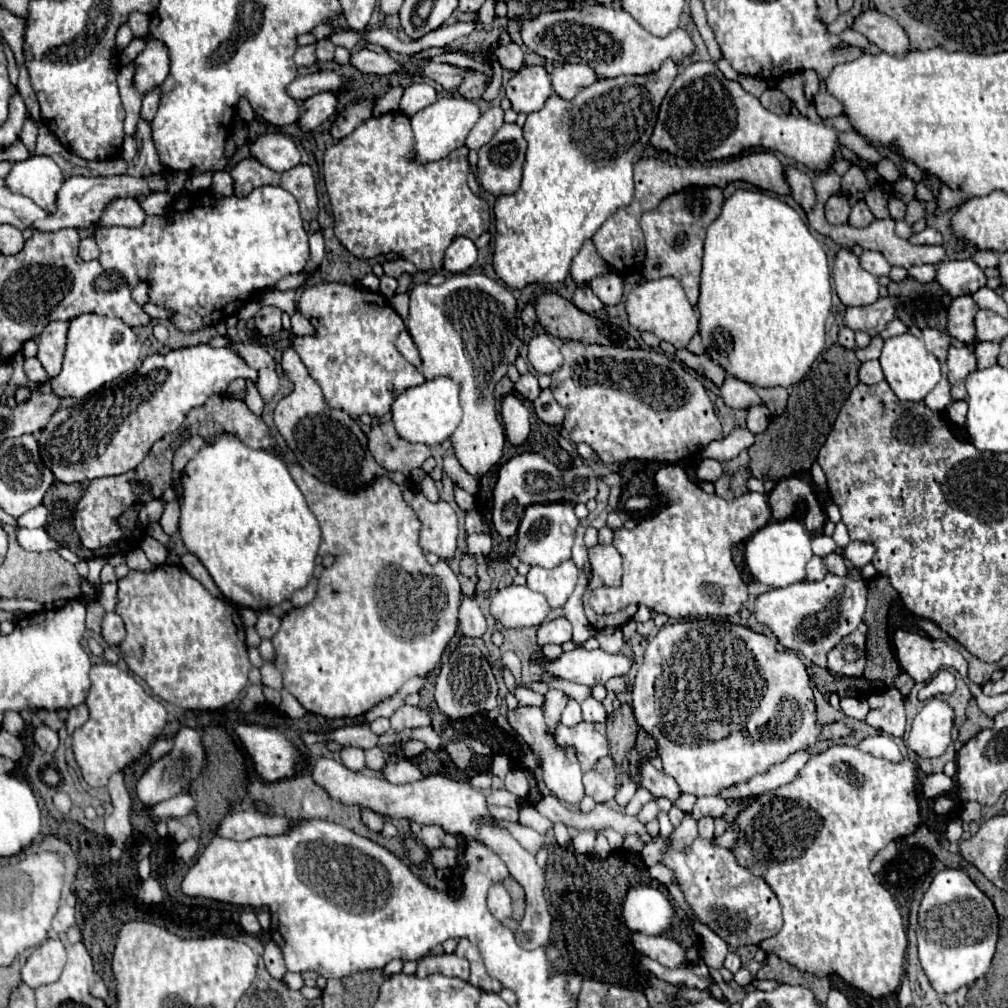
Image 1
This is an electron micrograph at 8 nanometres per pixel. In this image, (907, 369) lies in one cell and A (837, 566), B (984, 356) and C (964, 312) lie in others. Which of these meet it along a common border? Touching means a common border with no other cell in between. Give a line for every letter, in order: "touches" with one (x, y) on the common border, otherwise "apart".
A: apart
B: apart
C: apart

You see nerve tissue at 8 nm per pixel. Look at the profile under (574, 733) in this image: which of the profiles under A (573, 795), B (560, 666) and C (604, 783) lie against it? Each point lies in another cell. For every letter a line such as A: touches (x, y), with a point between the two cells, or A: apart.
A: touches (568, 749)
B: apart
C: touches (595, 763)

